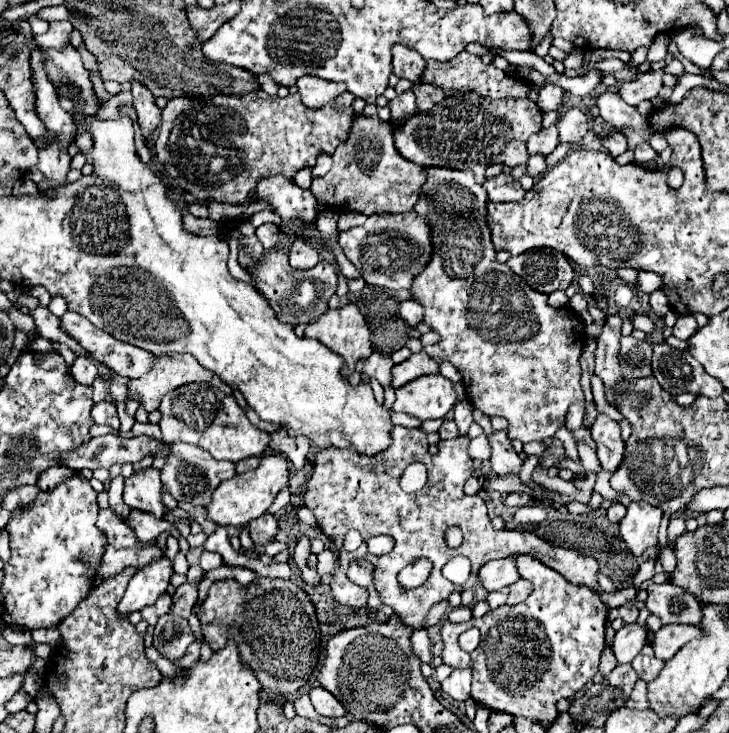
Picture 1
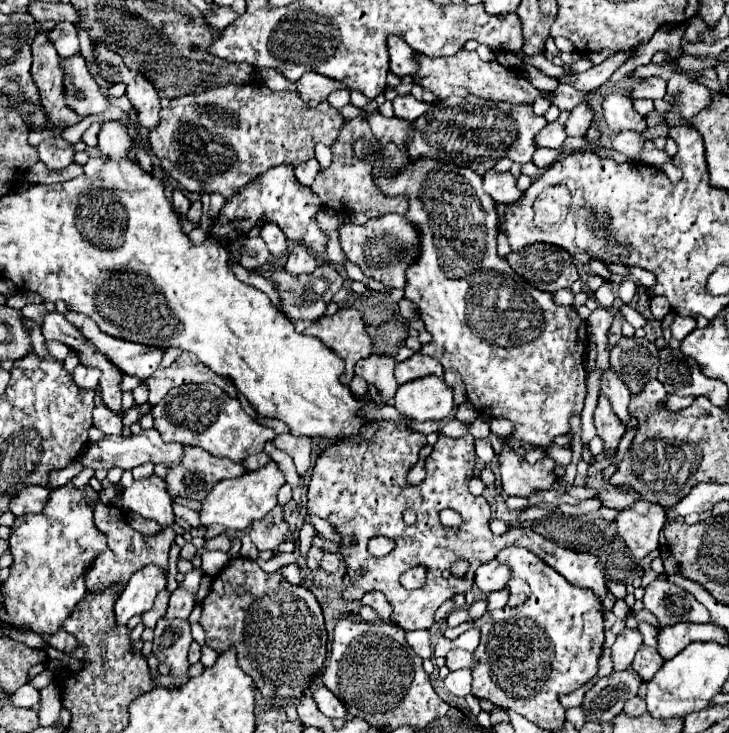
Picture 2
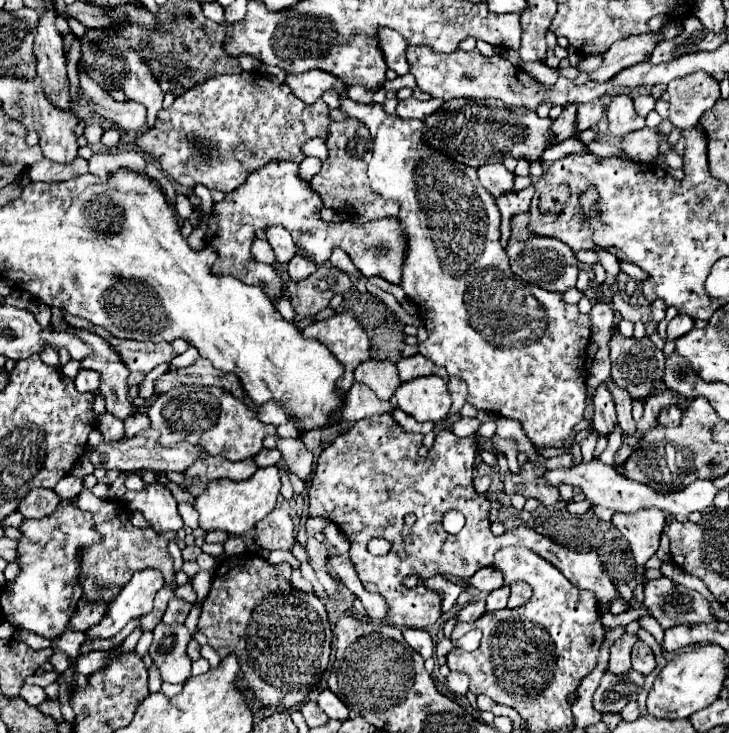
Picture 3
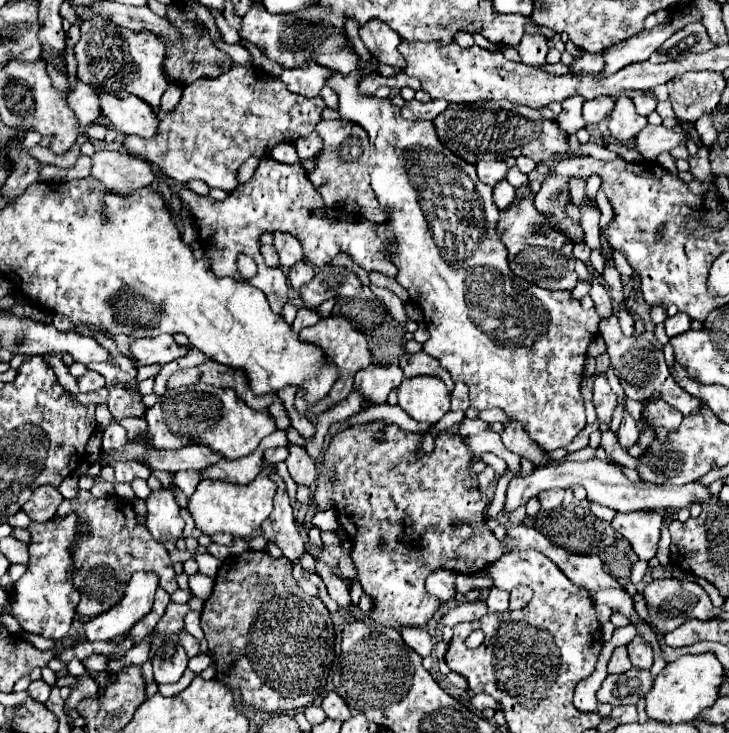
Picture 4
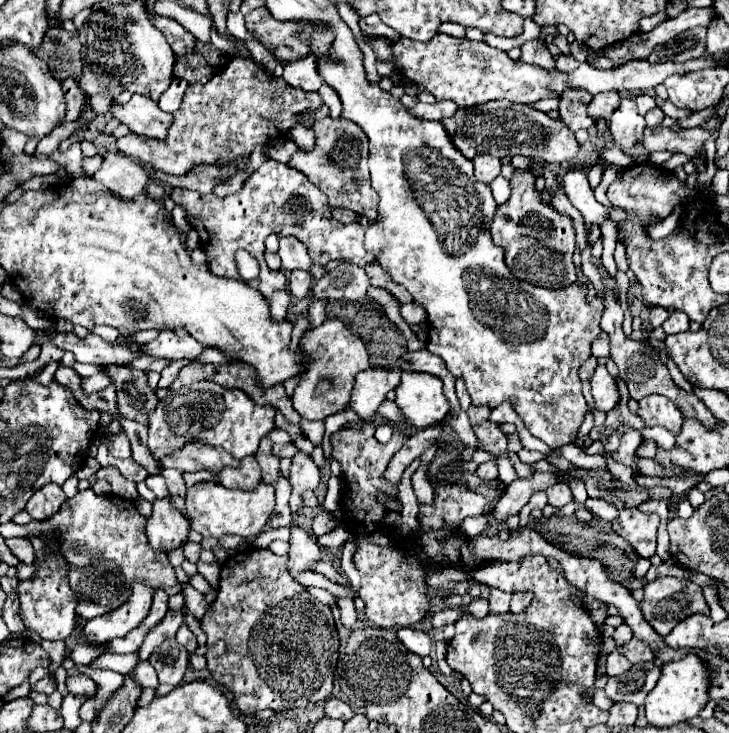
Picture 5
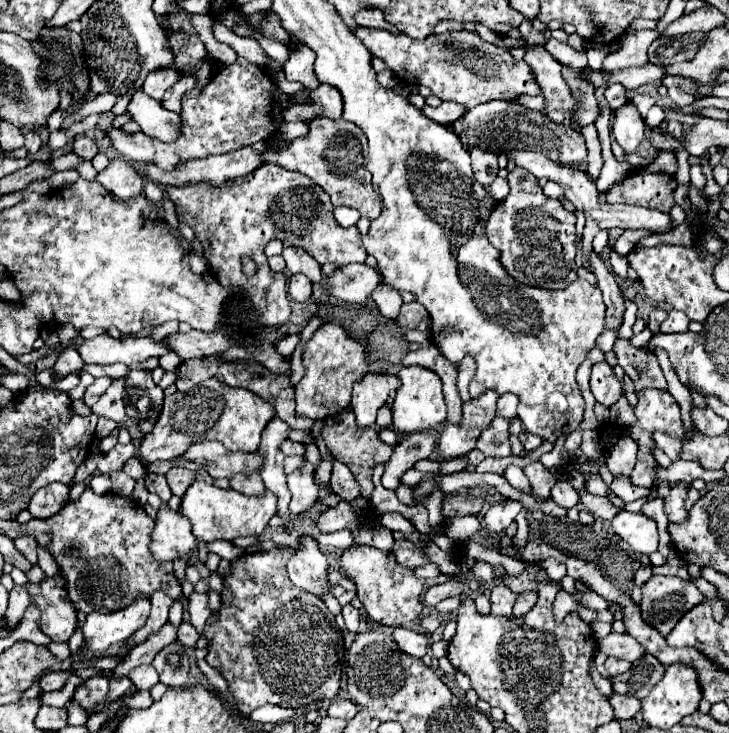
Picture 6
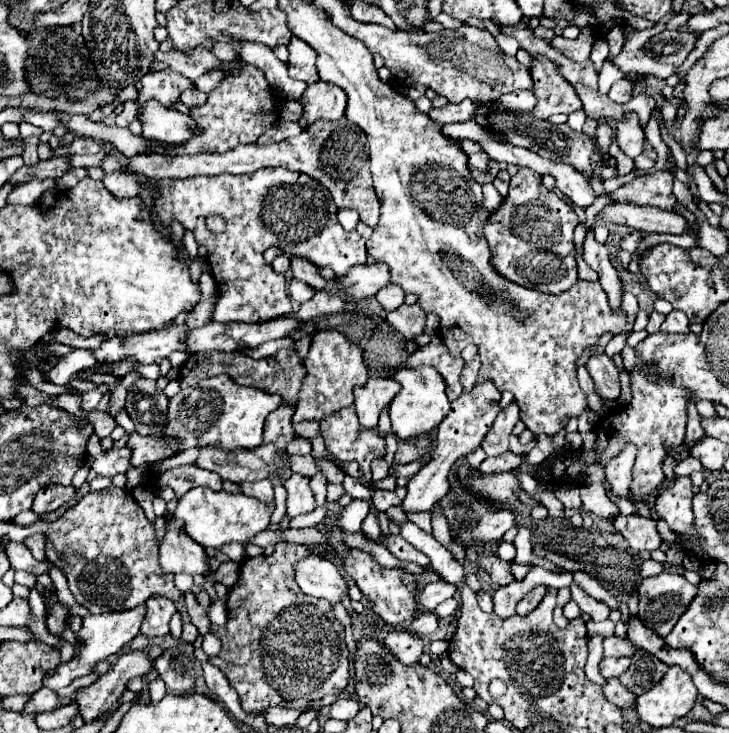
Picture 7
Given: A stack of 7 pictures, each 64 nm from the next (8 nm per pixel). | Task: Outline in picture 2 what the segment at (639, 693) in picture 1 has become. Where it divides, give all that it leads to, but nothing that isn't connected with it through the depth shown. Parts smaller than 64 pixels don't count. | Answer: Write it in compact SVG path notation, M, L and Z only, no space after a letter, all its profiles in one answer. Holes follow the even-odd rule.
M636 696L636 698L632 698L632 700L628 700L628 702L626 702L624 712L626 712L626 714L630 714L630 716L644 714L644 712L646 712L646 704L644 704L644 700L640 700L640 698Z

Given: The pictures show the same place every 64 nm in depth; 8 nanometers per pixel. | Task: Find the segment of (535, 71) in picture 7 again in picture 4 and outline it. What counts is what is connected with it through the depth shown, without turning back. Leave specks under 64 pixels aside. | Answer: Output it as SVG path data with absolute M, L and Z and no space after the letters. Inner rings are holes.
M542 34L536 36L522 36L522 42L518 44L520 60L532 66L546 66L546 54L548 54L548 44Z

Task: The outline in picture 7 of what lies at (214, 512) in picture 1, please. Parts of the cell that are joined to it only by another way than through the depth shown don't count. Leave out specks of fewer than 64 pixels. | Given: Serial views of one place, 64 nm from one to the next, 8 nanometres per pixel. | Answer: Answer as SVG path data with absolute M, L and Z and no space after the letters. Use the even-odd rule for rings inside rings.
M198 486L186 492L178 500L178 508L174 512L176 518L184 520L184 526L182 526L184 532L204 548L220 548L230 542L244 544L248 538L254 538L258 532L268 528L270 514L272 514L272 508L268 508L256 498L250 498L244 494L228 494L224 490L212 492L210 488L204 488L204 486Z

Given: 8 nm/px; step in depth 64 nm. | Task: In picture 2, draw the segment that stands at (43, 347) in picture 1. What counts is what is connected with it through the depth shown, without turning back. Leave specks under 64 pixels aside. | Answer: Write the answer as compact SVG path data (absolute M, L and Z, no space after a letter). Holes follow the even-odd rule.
M47 340L46 347L53 357L62 362L68 357L71 351L69 347L66 347L65 344L57 340Z

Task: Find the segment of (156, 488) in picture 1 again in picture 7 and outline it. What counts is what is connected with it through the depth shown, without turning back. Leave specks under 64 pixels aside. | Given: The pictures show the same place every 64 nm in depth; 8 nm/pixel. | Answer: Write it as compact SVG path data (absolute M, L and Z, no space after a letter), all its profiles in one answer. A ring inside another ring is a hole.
M166 514L166 520L168 520L168 528L158 552L162 570L170 574L186 572L190 576L214 574L206 564L206 558L208 558L206 550L200 544L196 544L188 534L182 532L180 520L176 520L172 514Z

